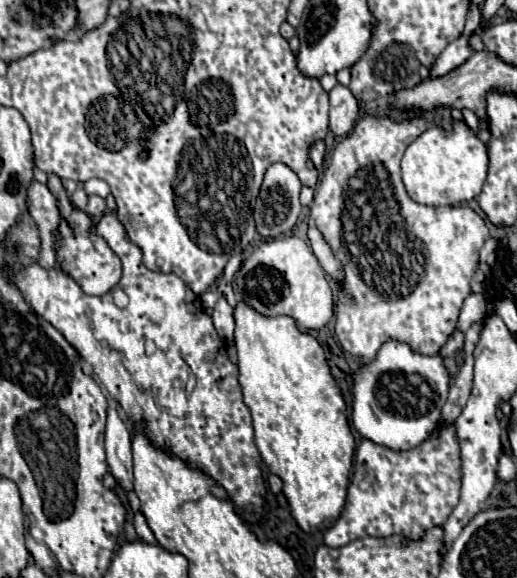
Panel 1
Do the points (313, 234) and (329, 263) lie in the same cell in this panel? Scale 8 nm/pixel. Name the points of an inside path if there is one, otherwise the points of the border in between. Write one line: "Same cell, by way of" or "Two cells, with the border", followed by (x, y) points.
Same cell, by way of (321, 249)

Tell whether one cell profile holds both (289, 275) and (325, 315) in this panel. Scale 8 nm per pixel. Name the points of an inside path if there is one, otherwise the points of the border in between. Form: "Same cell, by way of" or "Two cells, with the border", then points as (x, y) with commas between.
Same cell, by way of (309, 289), (316, 296)

